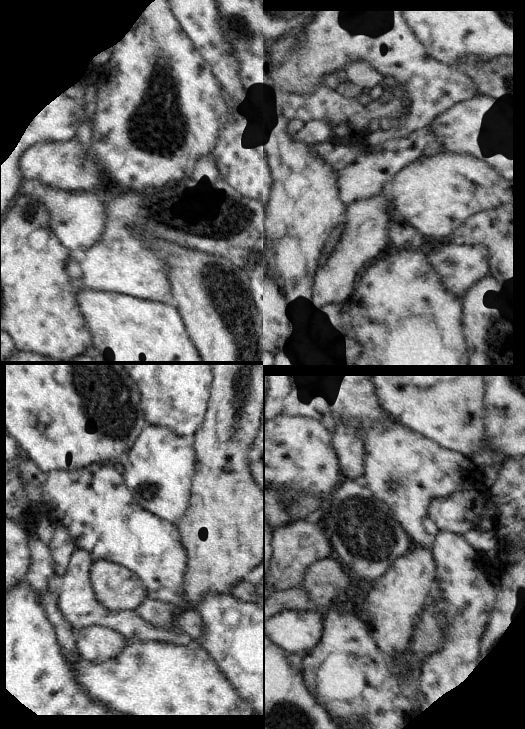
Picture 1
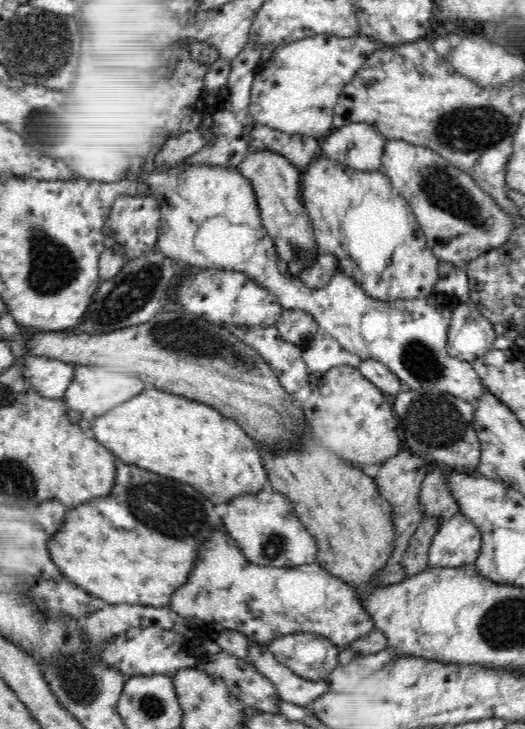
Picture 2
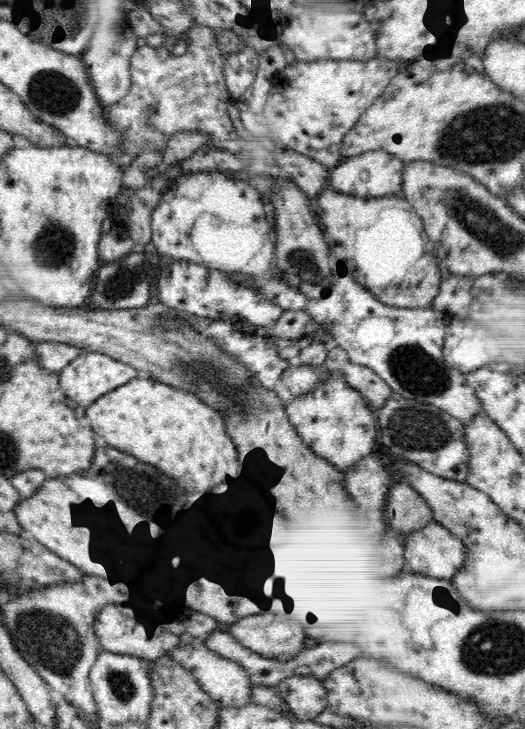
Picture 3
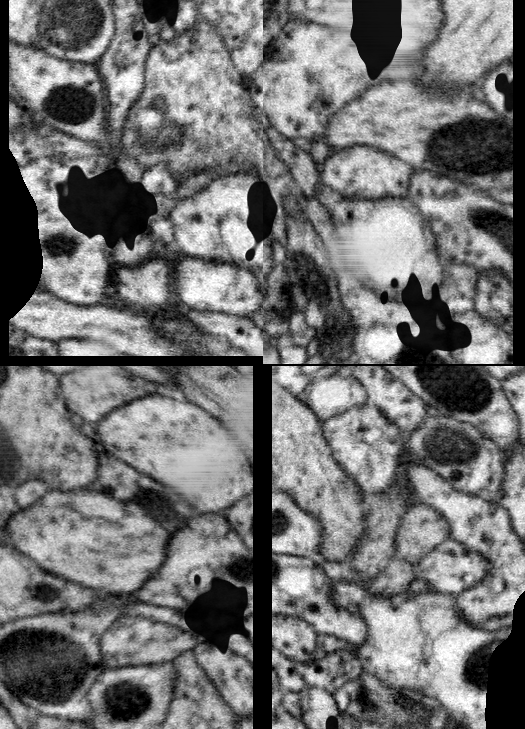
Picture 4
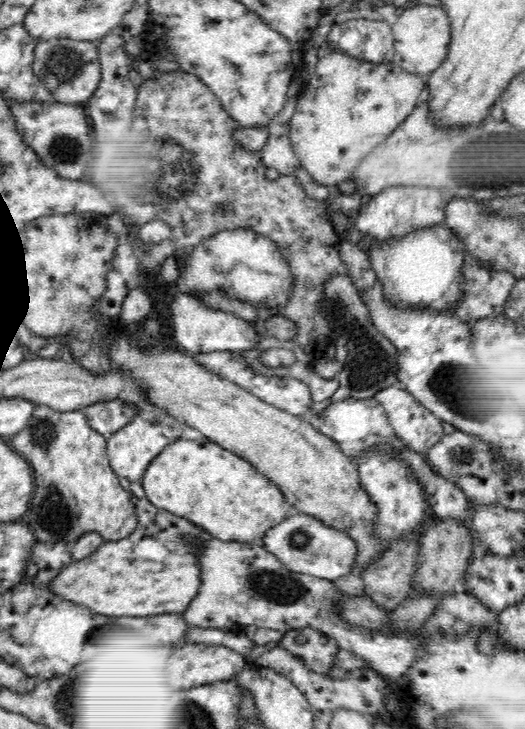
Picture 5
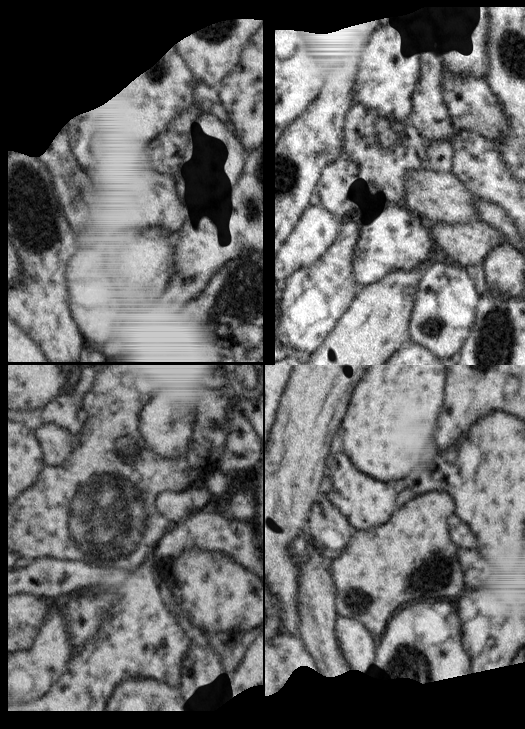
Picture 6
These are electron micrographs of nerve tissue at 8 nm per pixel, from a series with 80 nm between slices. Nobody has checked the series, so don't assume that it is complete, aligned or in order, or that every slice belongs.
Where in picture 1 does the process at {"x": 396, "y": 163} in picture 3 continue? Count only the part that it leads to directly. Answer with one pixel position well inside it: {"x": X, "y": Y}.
{"x": 460, "y": 266}

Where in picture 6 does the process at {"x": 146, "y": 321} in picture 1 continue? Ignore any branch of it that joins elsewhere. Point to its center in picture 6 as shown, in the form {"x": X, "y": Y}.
{"x": 393, "y": 409}

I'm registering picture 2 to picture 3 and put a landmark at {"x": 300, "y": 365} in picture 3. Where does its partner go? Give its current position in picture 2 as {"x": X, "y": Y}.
{"x": 314, "y": 368}

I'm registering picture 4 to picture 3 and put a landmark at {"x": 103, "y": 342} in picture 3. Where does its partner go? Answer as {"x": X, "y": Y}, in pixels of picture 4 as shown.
{"x": 125, "y": 341}

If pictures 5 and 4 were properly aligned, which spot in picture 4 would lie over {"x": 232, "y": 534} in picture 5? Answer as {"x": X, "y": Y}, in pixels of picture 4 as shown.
{"x": 203, "y": 508}

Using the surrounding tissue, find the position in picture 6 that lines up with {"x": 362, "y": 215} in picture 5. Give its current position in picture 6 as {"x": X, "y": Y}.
{"x": 94, "y": 338}

